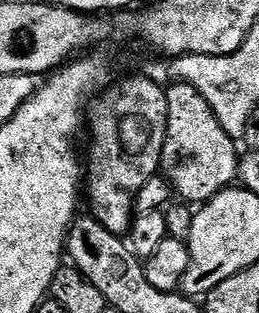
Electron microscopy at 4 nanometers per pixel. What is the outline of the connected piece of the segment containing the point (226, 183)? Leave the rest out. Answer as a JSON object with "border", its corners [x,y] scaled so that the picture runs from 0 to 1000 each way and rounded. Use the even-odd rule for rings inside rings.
{"border":[[[664,265],[645,297],[645,438],[629,470],[625,559],[660,591],[672,623],[780,658],[803,639],[911,585],[927,489],[907,489],[911,450],[838,390],[838,364],[776,313],[768,291],[726,268]]]}

